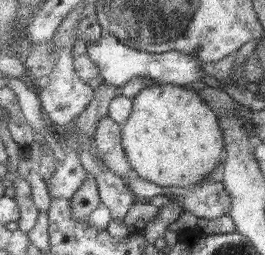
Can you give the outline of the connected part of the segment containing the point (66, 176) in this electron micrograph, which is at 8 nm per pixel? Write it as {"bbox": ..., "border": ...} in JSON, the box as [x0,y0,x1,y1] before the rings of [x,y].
{"bbox":[47,143,87,198],"border":[[[60,143],[65,152],[65,159],[60,161],[55,173],[49,178],[47,187],[53,198],[71,198],[87,179],[87,170],[83,168],[81,157],[68,145]]]}

